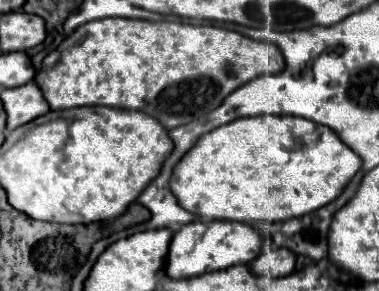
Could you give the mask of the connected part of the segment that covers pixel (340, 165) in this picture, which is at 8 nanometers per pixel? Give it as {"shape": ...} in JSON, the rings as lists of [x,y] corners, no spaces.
{"shape":[[[256,115],[236,119],[200,137],[200,141],[196,141],[196,145],[176,163],[170,189],[176,201],[196,217],[240,223],[276,223],[292,217],[302,217],[334,201],[352,179],[352,175],[360,169],[360,165],[360,157],[352,153],[352,149],[346,147],[330,127],[316,125],[302,117]]]}

